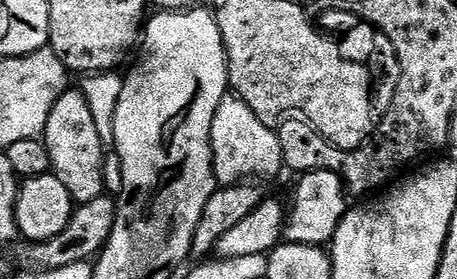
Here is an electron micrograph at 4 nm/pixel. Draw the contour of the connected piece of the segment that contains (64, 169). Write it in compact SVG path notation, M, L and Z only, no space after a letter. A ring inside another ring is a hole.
M67 89L54 104L42 137L50 154L52 174L62 182L77 205L93 201L103 195L103 166L106 148L98 134L94 116L83 91Z

